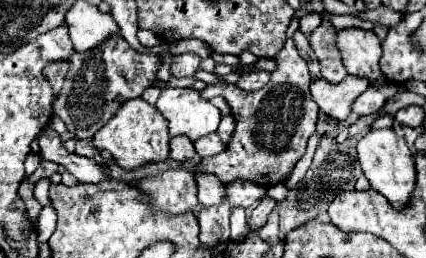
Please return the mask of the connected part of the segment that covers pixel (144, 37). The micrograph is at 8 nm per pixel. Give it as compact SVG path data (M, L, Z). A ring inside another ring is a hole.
M139 29L139 31L137 31L137 39L139 39L139 43L141 43L143 47L147 47L147 49L161 43L159 35L155 35L153 31L145 31L145 29Z

